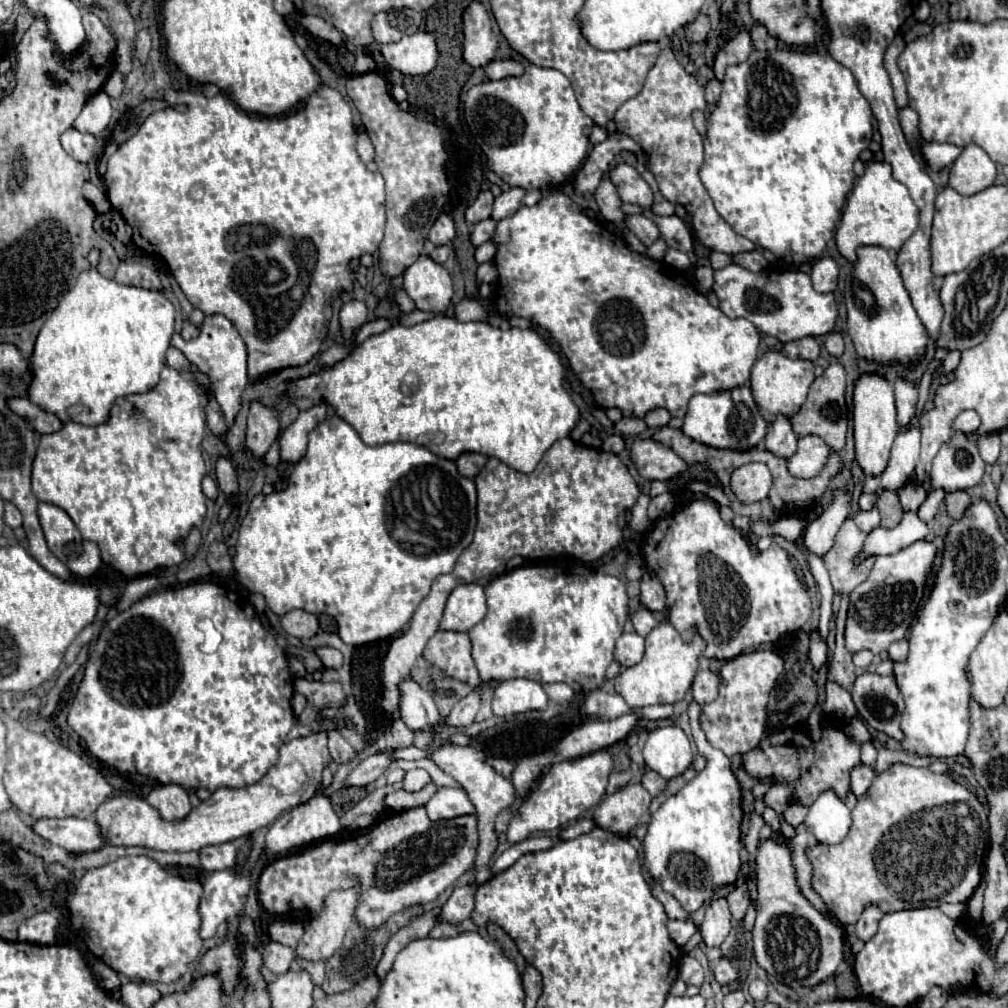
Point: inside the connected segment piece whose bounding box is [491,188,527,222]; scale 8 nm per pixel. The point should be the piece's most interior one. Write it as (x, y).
(507, 202)

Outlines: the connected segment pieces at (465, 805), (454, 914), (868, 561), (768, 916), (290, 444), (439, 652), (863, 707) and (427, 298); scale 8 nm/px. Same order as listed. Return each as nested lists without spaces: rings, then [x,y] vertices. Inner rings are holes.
[[[439,788],[437,794],[425,804],[431,820],[445,820],[475,814],[475,806],[463,788]]]
[[[463,886],[463,888],[455,888],[451,898],[443,904],[437,922],[449,922],[453,926],[459,926],[465,918],[471,916],[473,906],[475,906],[475,886]]]
[[[847,518],[843,526],[839,528],[835,542],[827,554],[823,554],[823,564],[831,576],[835,592],[847,596],[857,588],[863,580],[867,580],[869,570],[875,562],[875,556],[867,556],[859,564],[855,564],[855,558],[861,554],[867,534],[857,528],[857,524]]]
[[[773,838],[761,840],[757,844],[757,856],[755,856],[755,874],[757,874],[757,918],[755,926],[751,930],[751,944],[753,944],[753,956],[757,964],[773,978],[777,978],[781,984],[787,984],[791,988],[811,988],[821,982],[825,982],[829,976],[837,974],[837,966],[843,962],[843,930],[825,918],[821,912],[817,912],[799,892],[795,884],[795,872],[789,860],[787,846],[779,844]]]
[[[325,402],[315,404],[311,410],[299,412],[297,420],[279,436],[281,442],[281,460],[287,464],[297,464],[307,452],[307,436],[309,432],[323,422],[327,416]]]
[[[437,630],[423,650],[423,658],[443,670],[449,678],[467,682],[471,686],[481,684],[475,662],[471,658],[471,640],[467,632]]]
[[[861,674],[853,686],[853,702],[867,726],[885,732],[899,742],[903,740],[899,722],[905,704],[893,676]]]
[[[425,254],[403,272],[403,288],[417,308],[427,312],[445,312],[453,296],[449,272]]]

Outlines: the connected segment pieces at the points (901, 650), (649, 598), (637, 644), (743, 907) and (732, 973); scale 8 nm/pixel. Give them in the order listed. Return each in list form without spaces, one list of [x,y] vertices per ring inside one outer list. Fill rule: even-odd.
[[[899,640],[899,642],[893,642],[889,646],[889,658],[893,662],[903,662],[907,658],[907,652],[909,652],[909,644],[907,640]]]
[[[653,574],[641,578],[641,604],[651,612],[665,612],[665,590]]]
[[[623,632],[617,642],[615,642],[615,662],[619,662],[623,668],[629,668],[633,664],[637,664],[637,660],[641,660],[645,652],[645,640],[643,636],[639,636],[637,632]]]
[[[747,882],[735,886],[729,896],[729,908],[731,908],[731,914],[735,920],[743,920],[745,912],[747,912],[747,906],[749,906],[749,890],[747,890]]]
[[[721,958],[721,962],[713,968],[713,972],[715,972],[715,980],[719,984],[729,984],[729,982],[737,980],[737,976],[739,976],[739,970],[733,966],[733,962],[729,958]]]

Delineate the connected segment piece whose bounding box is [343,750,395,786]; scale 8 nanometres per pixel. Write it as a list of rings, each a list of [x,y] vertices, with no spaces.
[[[383,750],[383,752],[377,752],[377,754],[363,758],[357,764],[357,768],[345,778],[343,786],[367,786],[373,780],[377,780],[393,762],[393,752],[395,750]]]

